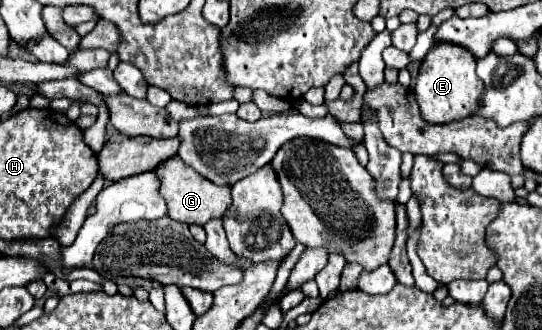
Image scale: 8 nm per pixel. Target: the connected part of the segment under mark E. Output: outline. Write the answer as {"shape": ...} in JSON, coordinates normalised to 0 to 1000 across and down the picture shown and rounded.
{"shape":[[[838,133],[801,139],[775,194],[764,291],[775,321],[775,345],[790,376],[830,376],[863,358],[886,333],[893,285],[893,248],[878,230],[878,182],[860,145]]]}

